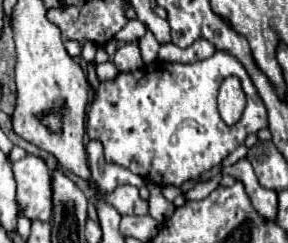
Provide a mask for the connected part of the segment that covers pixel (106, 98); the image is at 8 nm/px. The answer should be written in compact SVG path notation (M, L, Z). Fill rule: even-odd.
M217 50L211 58L195 64L173 64L157 60L149 66L143 66L135 72L117 74L113 80L99 82L97 94L87 110L87 134L89 140L99 140L103 144L105 160L111 164L119 164L133 174L147 178L159 186L181 186L189 178L199 178L203 172L219 166L227 154L231 154L239 144L245 142L247 134L257 134L267 128L267 108L257 94L249 74L239 64L237 58L227 52ZM237 76L241 80L247 106L241 120L235 126L227 126L217 110L217 92L225 78Z

